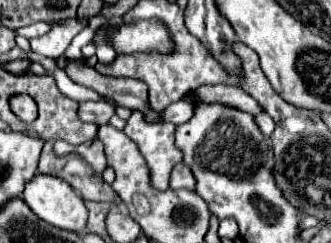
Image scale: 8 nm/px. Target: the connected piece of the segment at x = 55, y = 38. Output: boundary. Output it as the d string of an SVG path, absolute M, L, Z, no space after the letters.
M52 24L52 30L48 34L44 34L42 38L30 40L30 46L32 46L32 52L36 52L36 54L48 56L48 58L60 58L60 56L64 56L72 38L74 38L74 32L70 28L62 28L62 26L54 28L54 24Z

